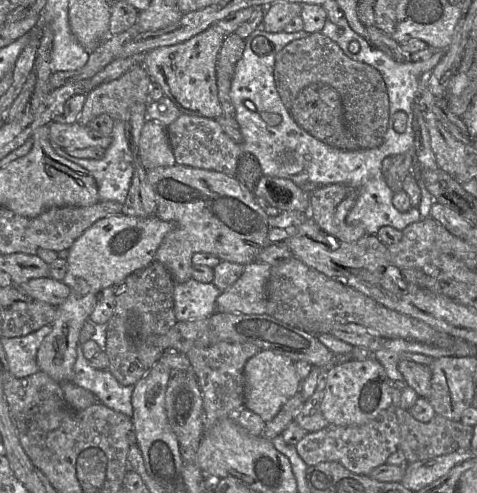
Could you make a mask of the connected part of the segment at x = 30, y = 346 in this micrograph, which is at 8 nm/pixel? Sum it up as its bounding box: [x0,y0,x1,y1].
[1,325,51,379]

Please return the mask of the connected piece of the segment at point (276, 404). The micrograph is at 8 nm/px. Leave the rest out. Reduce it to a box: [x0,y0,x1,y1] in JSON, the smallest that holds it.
[244,350,302,422]

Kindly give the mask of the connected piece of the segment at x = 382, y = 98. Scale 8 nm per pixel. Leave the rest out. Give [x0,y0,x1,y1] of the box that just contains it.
[271,17,445,165]

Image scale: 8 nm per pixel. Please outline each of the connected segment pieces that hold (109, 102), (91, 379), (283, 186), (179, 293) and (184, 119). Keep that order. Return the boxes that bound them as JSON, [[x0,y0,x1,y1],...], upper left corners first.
[[76,65,152,125],[72,342,134,417],[253,175,310,211],[174,277,221,322],[166,114,243,176]]

